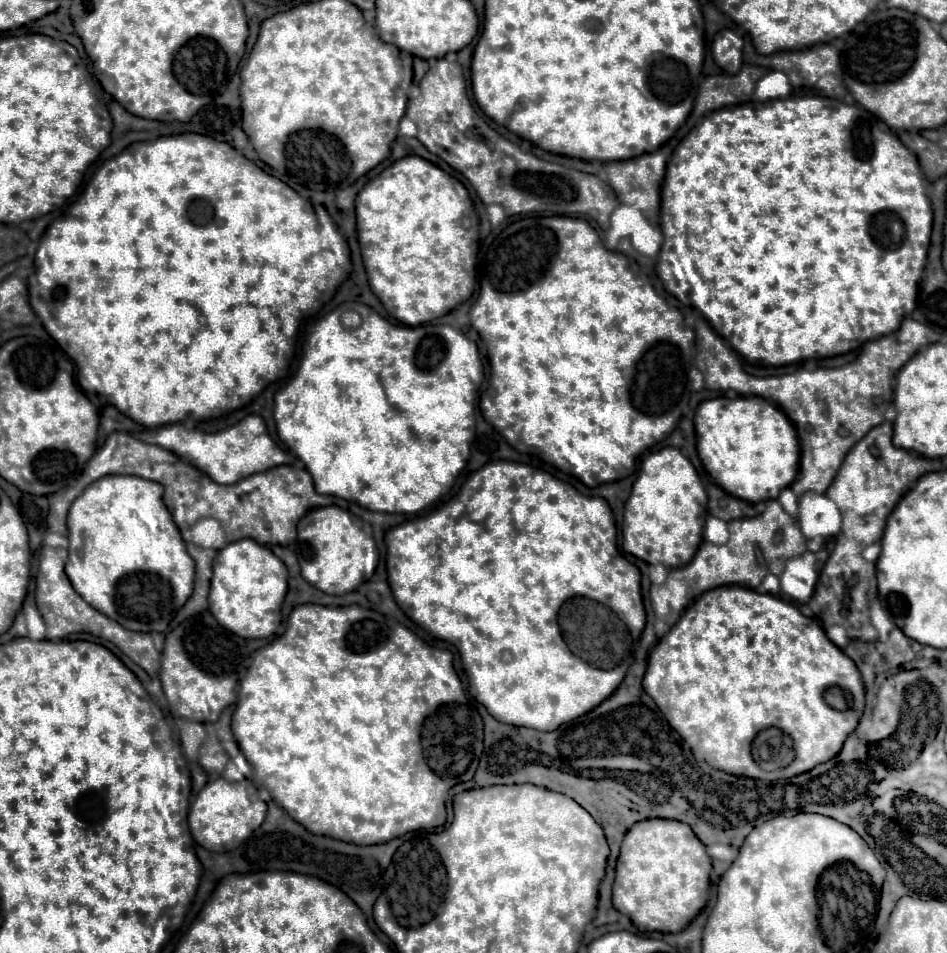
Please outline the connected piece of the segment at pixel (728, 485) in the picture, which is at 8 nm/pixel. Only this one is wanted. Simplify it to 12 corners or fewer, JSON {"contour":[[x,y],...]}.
{"contour":[[765,398],[695,412],[707,472],[745,502],[799,470],[789,418]]}

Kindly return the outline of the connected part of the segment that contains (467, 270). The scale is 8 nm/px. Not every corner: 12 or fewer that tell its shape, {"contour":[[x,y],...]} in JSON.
{"contour":[[405,156],[357,196],[369,286],[419,326],[473,294],[465,187]]}

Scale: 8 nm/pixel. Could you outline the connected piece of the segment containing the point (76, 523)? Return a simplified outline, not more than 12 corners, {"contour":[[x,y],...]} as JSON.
{"contour":[[139,476],[89,484],[65,572],[127,630],[165,632],[195,562]]}

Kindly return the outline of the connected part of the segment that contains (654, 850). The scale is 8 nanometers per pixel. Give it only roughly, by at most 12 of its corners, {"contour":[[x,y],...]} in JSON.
{"contour":[[641,820],[621,844],[613,906],[681,932],[711,858],[691,826]]}

